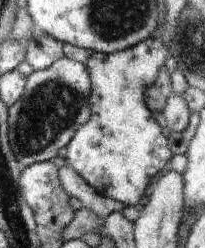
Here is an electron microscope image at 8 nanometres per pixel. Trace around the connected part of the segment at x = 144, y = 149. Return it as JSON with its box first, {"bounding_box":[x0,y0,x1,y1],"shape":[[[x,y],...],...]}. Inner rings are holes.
{"bounding_box":[66,37,174,207],"shape":[[[149,37],[121,52],[105,54],[94,51],[84,64],[90,78],[91,116],[66,146],[66,160],[97,193],[123,202],[126,206],[139,207],[142,204],[151,186],[151,179],[155,178],[174,156],[167,143],[168,138],[162,133],[161,126],[145,102],[146,90],[156,81],[160,68],[165,67],[169,53],[170,50],[160,38]]]}

